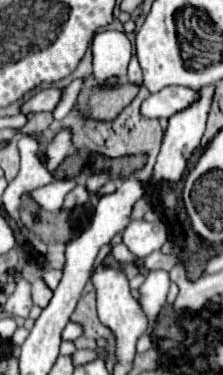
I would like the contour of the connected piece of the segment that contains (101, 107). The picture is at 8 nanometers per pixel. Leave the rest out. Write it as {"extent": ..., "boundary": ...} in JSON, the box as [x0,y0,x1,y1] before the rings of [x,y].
{"extent":[76,77,138,121],"boundary":[[[94,77],[84,79],[82,91],[76,99],[76,109],[80,115],[94,121],[112,121],[122,113],[122,109],[136,97],[138,85],[122,83],[112,89],[100,87]]]}

